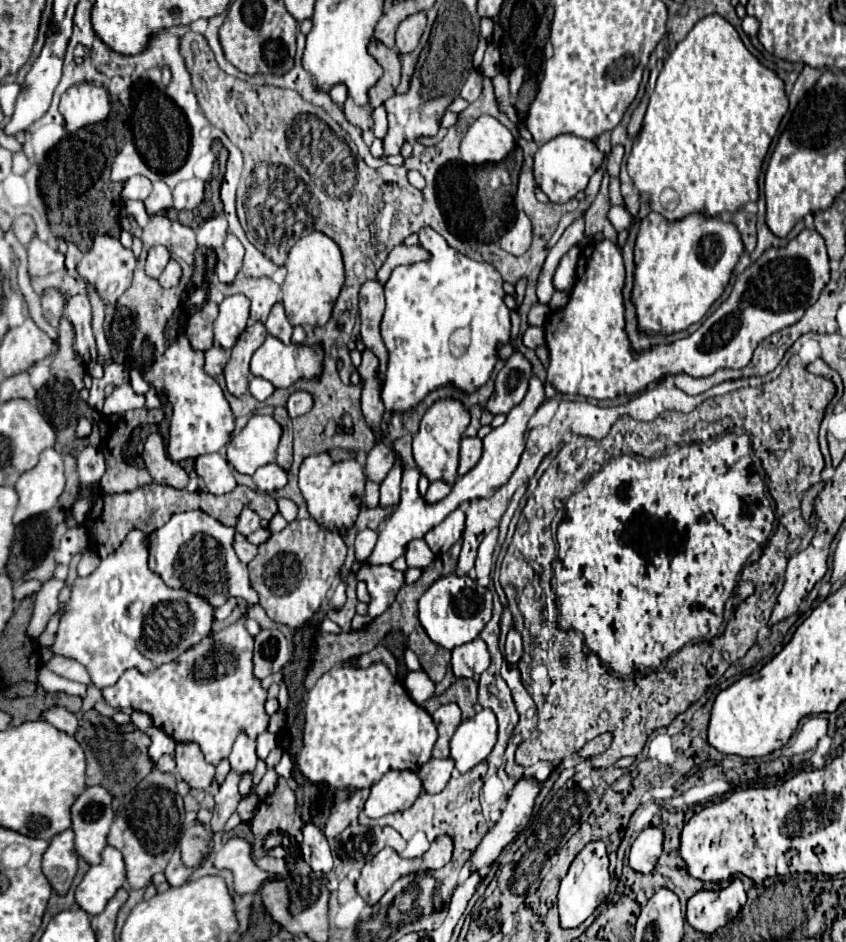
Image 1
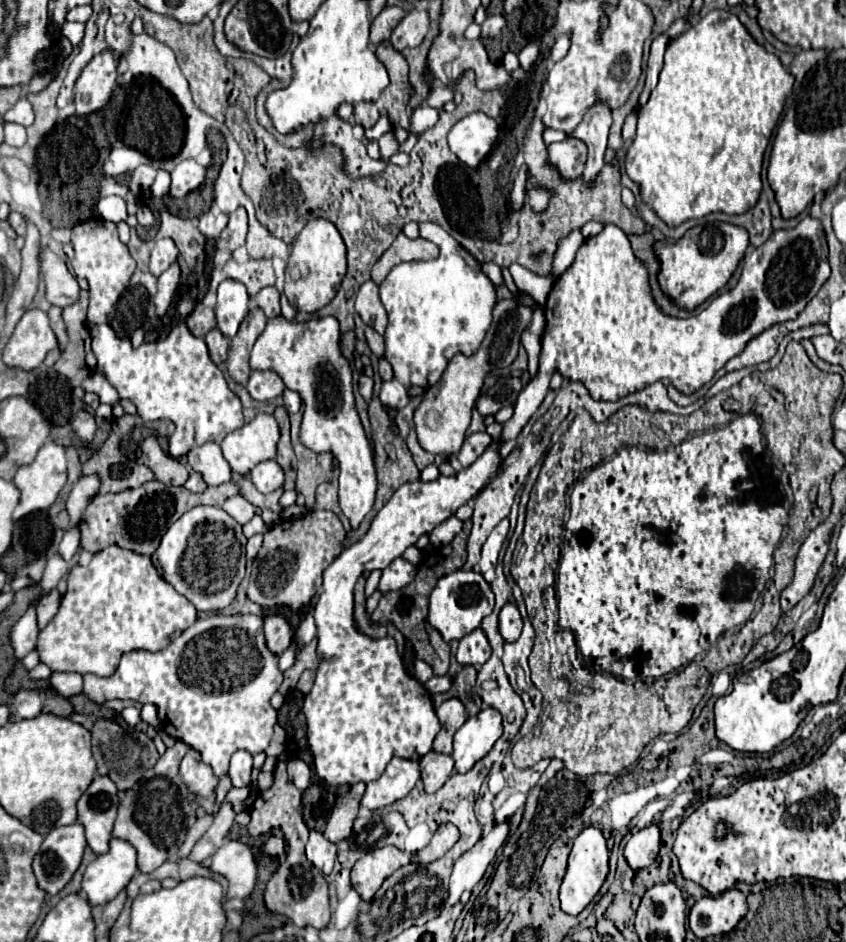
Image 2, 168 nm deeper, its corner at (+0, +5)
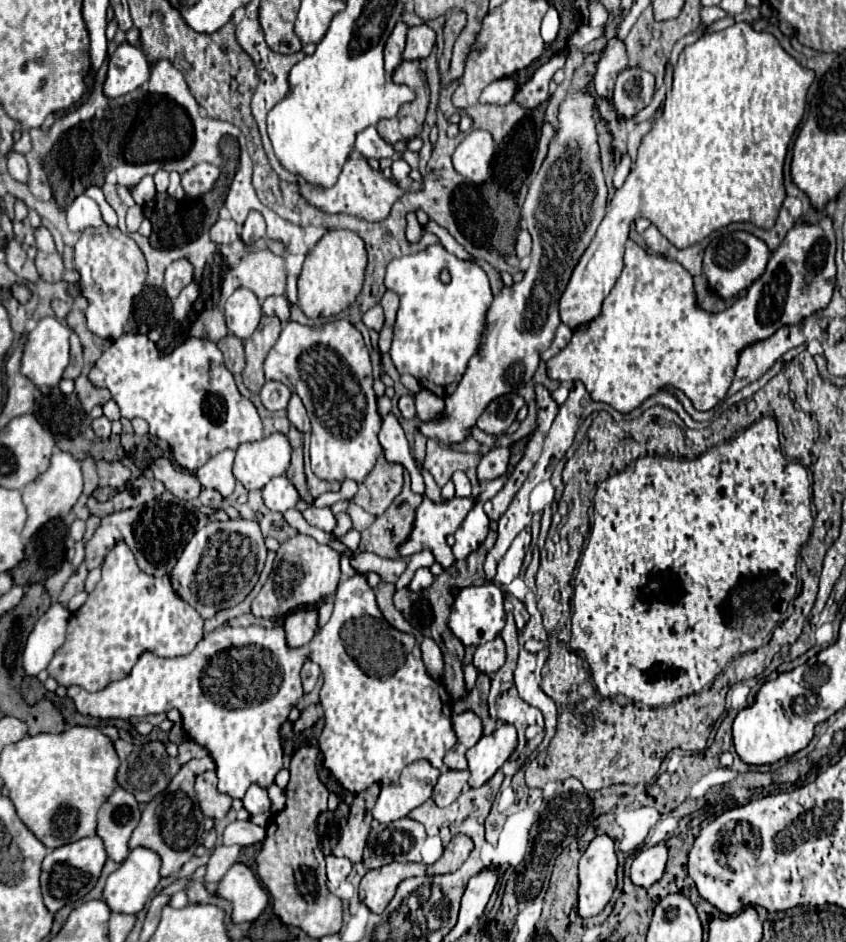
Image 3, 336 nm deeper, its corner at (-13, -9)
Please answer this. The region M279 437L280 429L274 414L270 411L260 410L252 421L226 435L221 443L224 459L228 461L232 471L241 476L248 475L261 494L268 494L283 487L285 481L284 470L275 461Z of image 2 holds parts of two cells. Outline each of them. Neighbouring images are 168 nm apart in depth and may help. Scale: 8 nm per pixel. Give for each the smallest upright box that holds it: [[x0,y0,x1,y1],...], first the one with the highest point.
[[221,410,279,476],[248,459,285,494]]

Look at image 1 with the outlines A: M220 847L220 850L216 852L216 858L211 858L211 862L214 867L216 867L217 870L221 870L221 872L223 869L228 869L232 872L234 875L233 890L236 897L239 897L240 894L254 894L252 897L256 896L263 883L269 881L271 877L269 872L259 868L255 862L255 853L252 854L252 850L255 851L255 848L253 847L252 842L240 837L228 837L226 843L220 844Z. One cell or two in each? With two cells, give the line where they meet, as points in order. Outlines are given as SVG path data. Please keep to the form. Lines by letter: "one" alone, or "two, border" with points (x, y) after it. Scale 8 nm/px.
A: one

